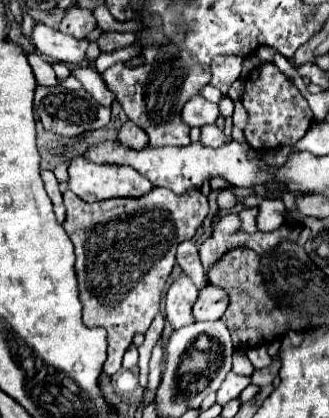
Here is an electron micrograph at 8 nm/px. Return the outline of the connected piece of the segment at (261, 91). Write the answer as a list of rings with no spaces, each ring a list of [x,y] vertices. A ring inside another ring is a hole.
[[[276,65],[256,67],[248,79],[242,93],[242,105],[248,111],[248,125],[244,129],[246,141],[260,153],[274,151],[282,145],[292,145],[304,137],[306,129],[312,125],[312,111],[304,95],[288,83]]]

